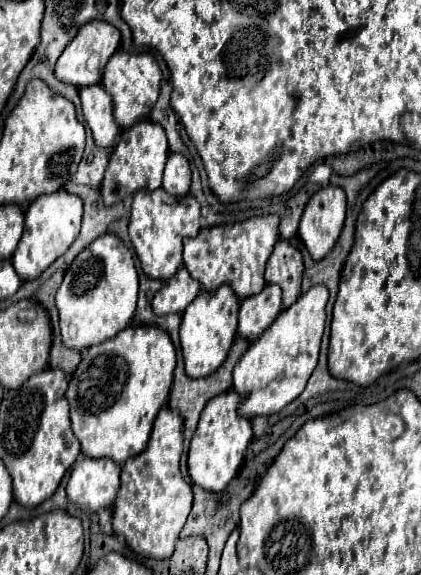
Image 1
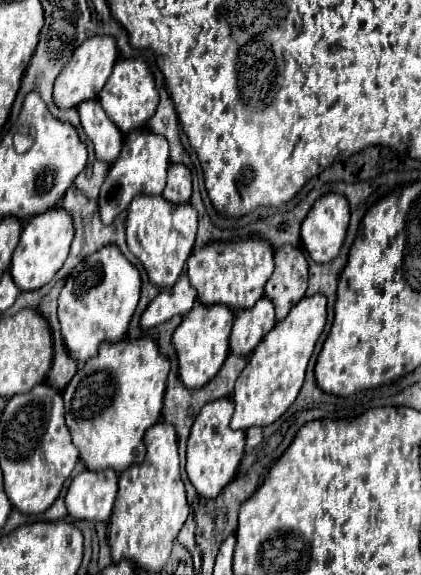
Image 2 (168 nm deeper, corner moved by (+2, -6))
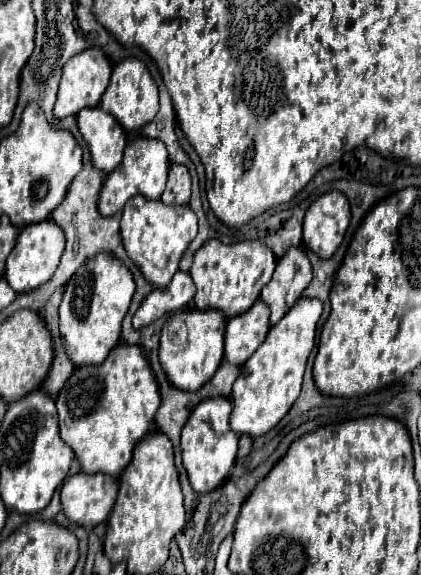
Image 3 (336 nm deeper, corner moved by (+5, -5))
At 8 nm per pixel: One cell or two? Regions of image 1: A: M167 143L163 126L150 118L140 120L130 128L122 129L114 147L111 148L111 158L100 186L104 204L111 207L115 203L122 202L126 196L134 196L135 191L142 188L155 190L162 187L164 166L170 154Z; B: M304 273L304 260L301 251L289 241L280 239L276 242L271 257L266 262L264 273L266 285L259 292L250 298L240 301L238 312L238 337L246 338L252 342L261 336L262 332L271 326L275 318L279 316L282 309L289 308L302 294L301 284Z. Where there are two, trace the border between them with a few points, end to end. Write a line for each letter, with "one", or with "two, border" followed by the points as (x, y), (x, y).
A: one
B: two, border (266, 283), (275, 283), (279, 287), (282, 308)

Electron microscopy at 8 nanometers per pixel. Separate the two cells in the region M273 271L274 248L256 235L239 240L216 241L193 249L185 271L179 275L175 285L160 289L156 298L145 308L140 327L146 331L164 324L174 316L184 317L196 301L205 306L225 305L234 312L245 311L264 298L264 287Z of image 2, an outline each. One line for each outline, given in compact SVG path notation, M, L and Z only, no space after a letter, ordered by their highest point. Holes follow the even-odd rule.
M258 236L232 241L216 241L193 249L187 259L185 271L197 293L198 302L205 306L225 305L231 311L245 311L260 298L274 271L274 248Z
M186 271L182 272L174 286L160 289L159 294L143 311L140 327L144 331L154 329L174 316L184 317L196 304L197 293Z

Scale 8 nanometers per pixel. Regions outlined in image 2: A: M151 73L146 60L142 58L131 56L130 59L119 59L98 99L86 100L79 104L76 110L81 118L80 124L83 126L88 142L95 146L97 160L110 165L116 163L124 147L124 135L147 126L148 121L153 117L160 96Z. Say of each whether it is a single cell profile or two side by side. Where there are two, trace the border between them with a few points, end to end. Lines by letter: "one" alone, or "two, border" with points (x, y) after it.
A: two, border (98, 98), (100, 106), (124, 134)

